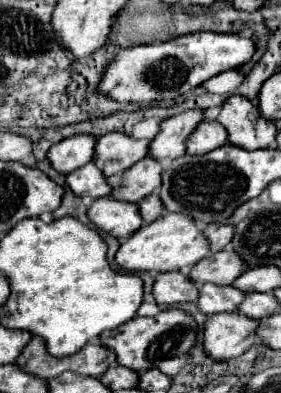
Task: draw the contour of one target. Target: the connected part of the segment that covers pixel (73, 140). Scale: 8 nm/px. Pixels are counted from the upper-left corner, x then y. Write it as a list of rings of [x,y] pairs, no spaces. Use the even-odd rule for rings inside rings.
[[[89,134],[69,136],[49,148],[47,160],[57,172],[69,174],[85,166],[87,162],[91,162],[93,152],[95,152],[95,136],[89,136]]]

